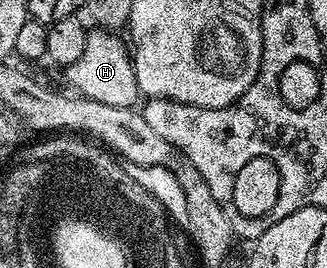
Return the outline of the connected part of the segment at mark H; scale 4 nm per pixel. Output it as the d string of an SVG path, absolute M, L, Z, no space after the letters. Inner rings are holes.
M95 28L87 35L85 52L81 60L66 67L67 82L76 95L103 104L116 105L117 108L134 107L140 101L139 85L135 75L135 64L128 43L118 38L119 34ZM137 101L137 102L135 102Z

